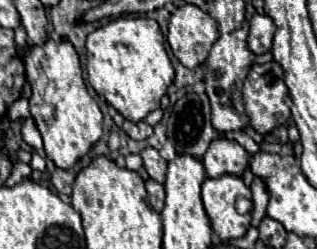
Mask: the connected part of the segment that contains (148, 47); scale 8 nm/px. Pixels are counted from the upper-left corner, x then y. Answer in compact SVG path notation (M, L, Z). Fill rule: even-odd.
M124 16L116 18L106 26L100 26L92 34L88 34L86 50L88 50L86 72L90 86L96 90L98 96L104 96L108 104L112 104L126 120L132 122L144 120L148 112L160 106L160 98L166 94L168 86L174 80L174 68L164 48L164 36L160 32L158 22L152 18L124 18Z

